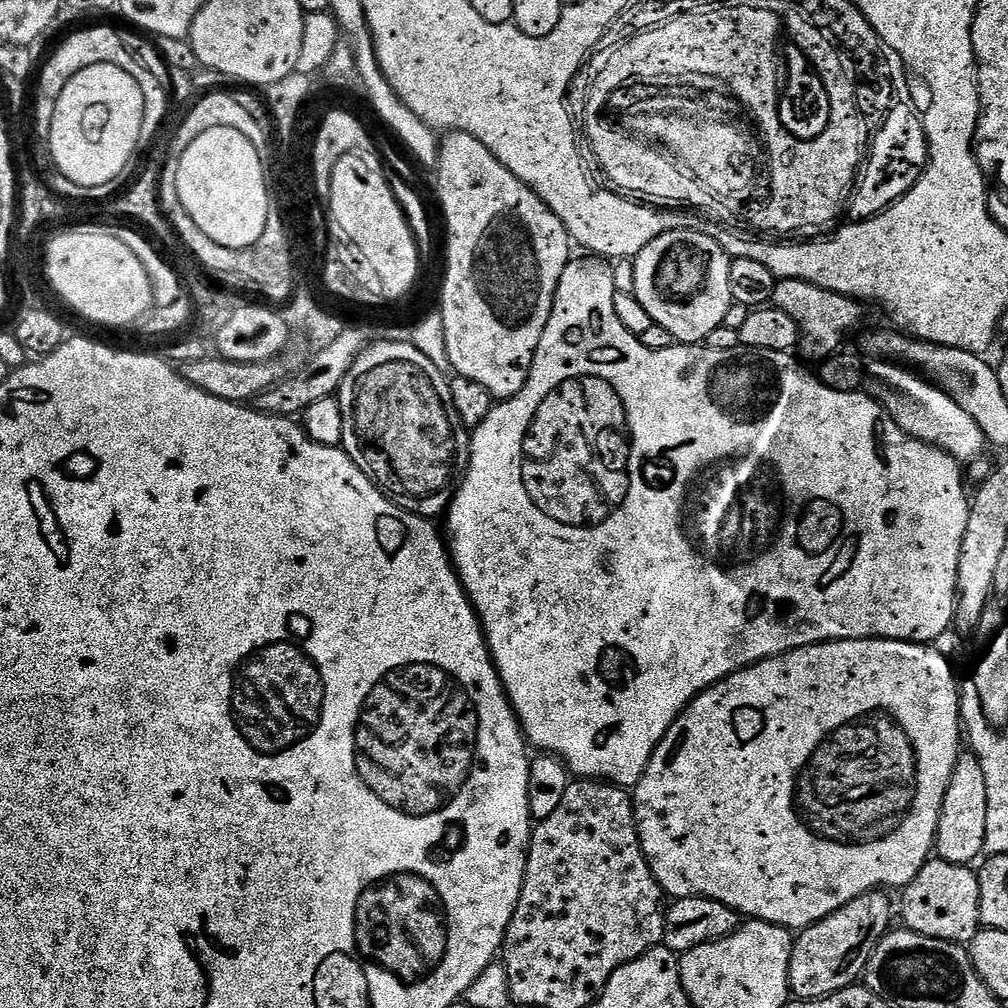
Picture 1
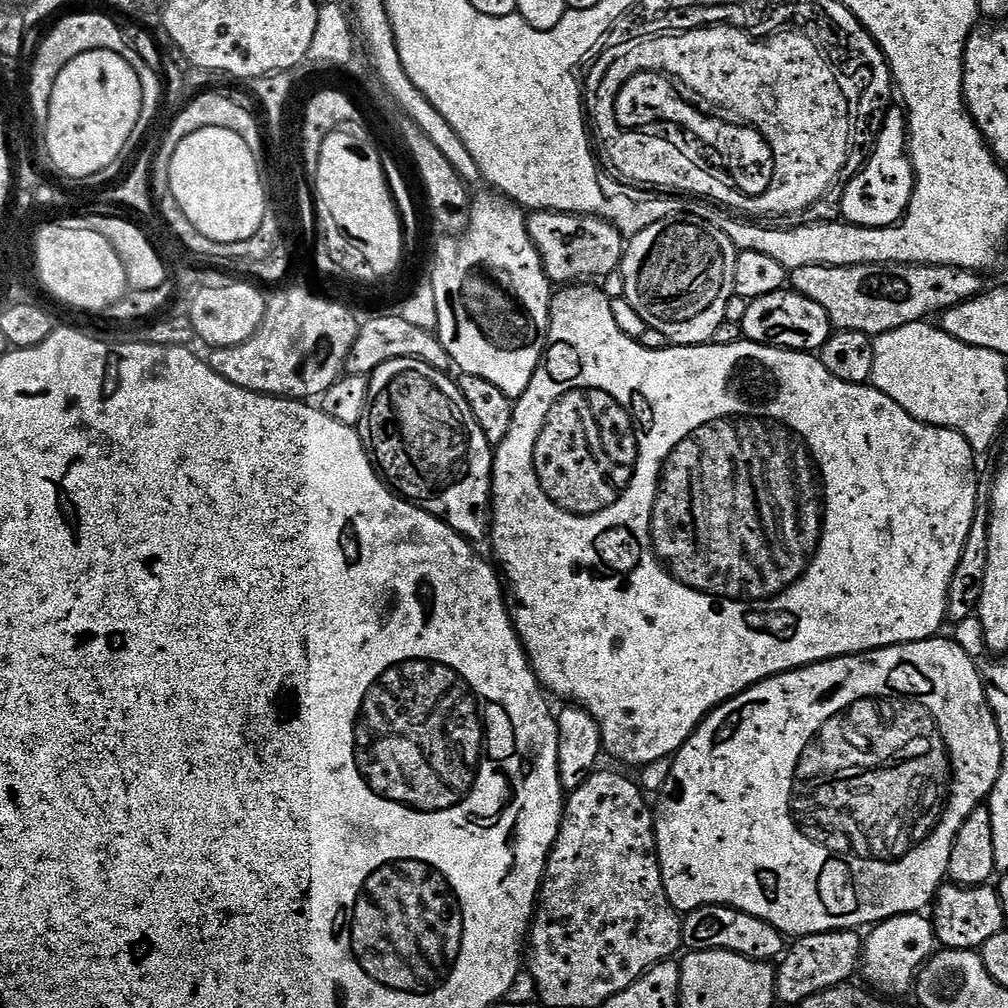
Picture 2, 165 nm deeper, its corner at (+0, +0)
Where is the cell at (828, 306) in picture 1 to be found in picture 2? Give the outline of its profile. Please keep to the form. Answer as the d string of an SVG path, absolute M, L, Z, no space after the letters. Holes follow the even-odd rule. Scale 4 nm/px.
M855 264L854 266L802 266L793 268L790 272L791 291L818 302L822 310L830 318L833 329L845 332L858 330L862 334L873 338L898 330L907 324L918 324L927 321L928 316L935 317L948 308L969 300L972 296L979 296L985 291L985 278L979 271L955 268L945 264Z

